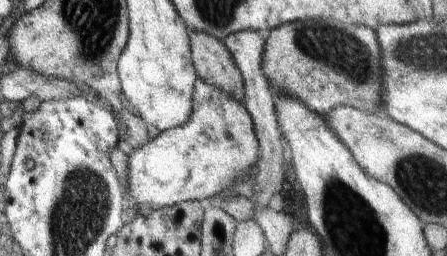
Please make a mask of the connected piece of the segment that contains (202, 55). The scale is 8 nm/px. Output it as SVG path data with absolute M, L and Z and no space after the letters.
M190 30L191 60L197 77L236 101L245 101L241 71L223 43L207 33Z

